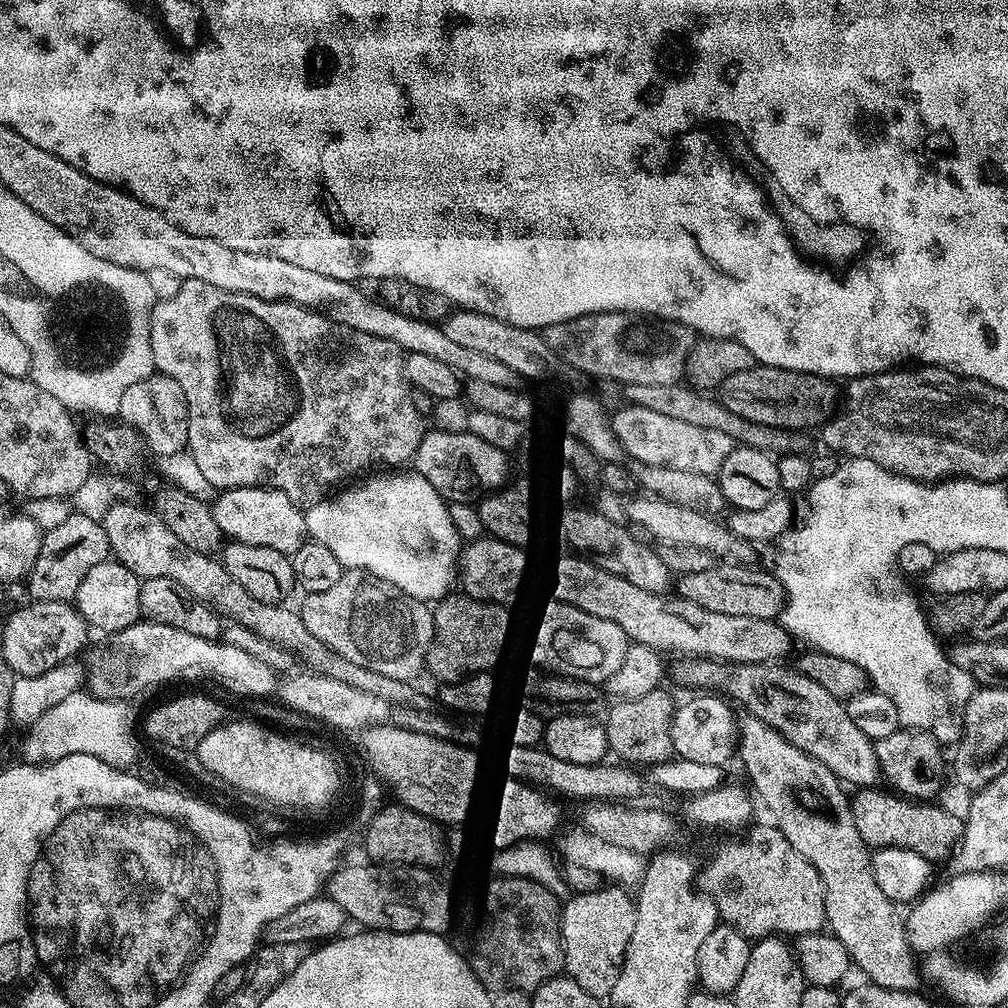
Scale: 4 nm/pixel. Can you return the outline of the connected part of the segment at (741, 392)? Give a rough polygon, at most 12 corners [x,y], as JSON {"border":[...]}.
{"border":[[757,364],[718,399],[748,422],[811,430],[829,419],[831,379]]}

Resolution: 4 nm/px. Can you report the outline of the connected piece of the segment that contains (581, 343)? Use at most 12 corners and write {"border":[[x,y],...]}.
{"border":[[591,312],[543,329],[596,380],[681,383],[698,334],[639,312]]}

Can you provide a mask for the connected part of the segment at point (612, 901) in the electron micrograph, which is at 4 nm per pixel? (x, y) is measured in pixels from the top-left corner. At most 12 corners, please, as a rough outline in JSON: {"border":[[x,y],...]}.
{"border":[[626,887],[575,893],[560,913],[563,971],[611,997],[634,934]]}

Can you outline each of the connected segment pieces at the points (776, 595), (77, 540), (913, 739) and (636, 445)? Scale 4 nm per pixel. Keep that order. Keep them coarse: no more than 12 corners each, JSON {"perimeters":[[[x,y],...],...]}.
{"perimeters":[[[717,566],[676,576],[675,595],[742,618],[776,620],[771,571]],[[73,511],[26,577],[39,602],[109,559],[103,523]],[[901,727],[874,747],[883,783],[921,802],[945,783],[942,745]],[[625,404],[610,425],[637,465],[715,477],[728,434]]]}

